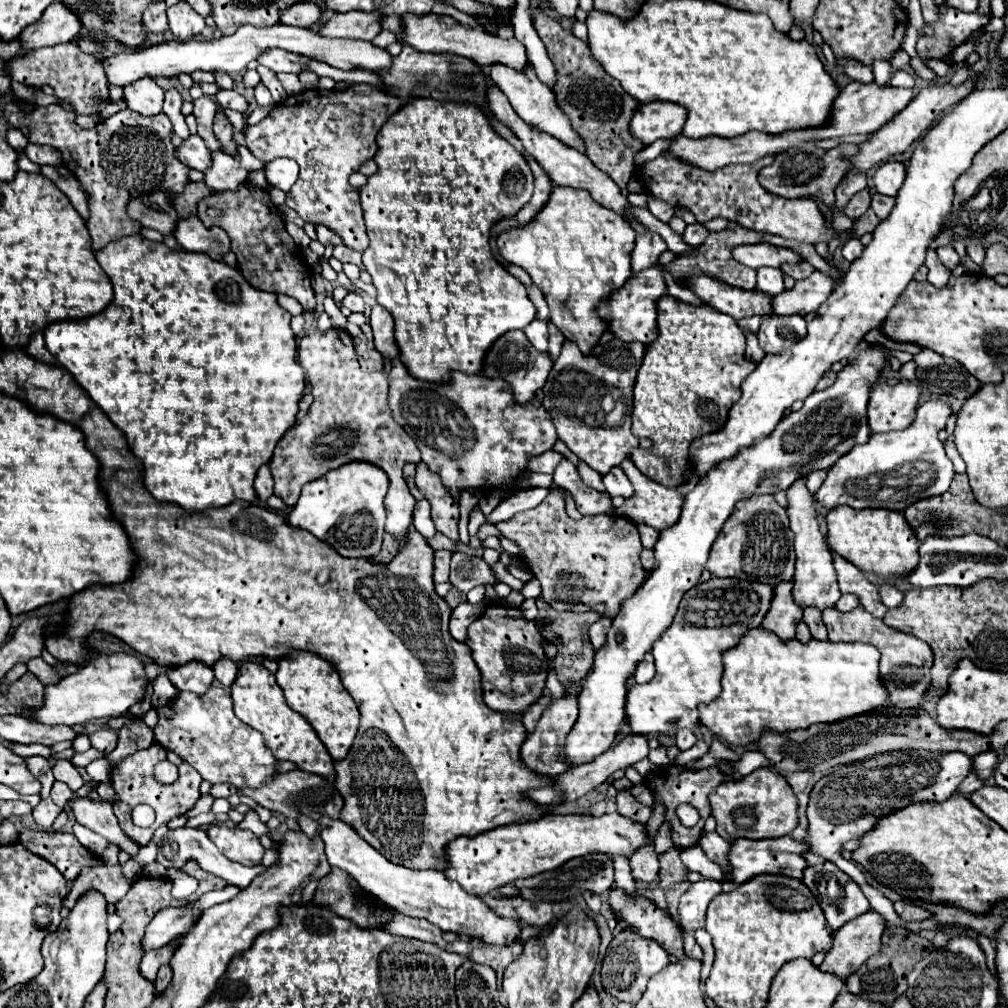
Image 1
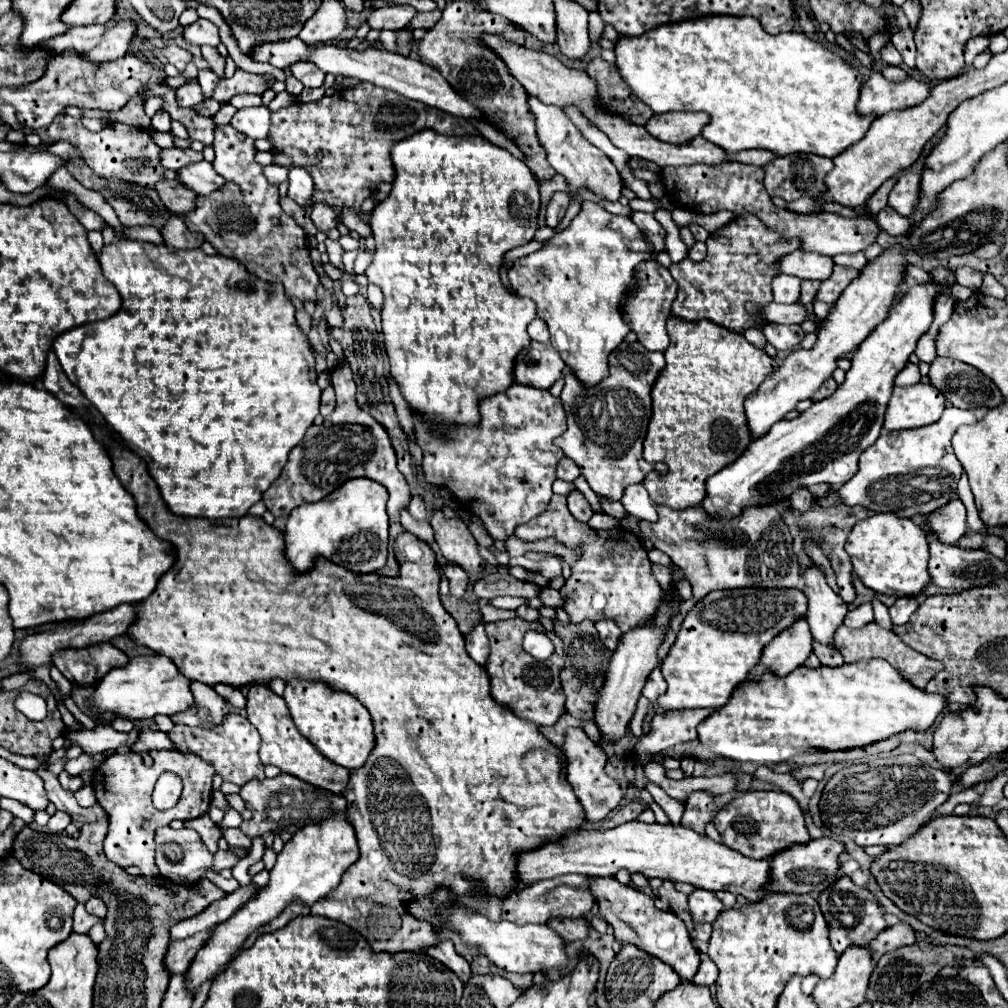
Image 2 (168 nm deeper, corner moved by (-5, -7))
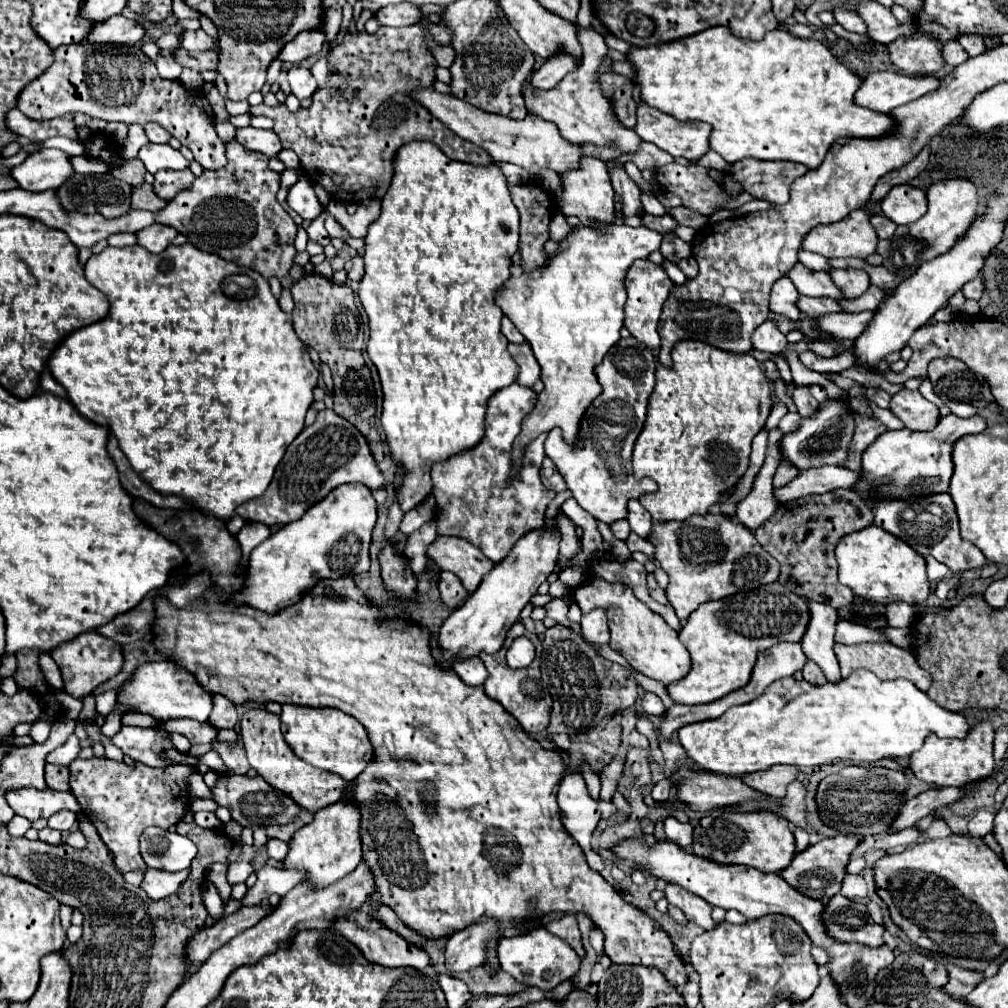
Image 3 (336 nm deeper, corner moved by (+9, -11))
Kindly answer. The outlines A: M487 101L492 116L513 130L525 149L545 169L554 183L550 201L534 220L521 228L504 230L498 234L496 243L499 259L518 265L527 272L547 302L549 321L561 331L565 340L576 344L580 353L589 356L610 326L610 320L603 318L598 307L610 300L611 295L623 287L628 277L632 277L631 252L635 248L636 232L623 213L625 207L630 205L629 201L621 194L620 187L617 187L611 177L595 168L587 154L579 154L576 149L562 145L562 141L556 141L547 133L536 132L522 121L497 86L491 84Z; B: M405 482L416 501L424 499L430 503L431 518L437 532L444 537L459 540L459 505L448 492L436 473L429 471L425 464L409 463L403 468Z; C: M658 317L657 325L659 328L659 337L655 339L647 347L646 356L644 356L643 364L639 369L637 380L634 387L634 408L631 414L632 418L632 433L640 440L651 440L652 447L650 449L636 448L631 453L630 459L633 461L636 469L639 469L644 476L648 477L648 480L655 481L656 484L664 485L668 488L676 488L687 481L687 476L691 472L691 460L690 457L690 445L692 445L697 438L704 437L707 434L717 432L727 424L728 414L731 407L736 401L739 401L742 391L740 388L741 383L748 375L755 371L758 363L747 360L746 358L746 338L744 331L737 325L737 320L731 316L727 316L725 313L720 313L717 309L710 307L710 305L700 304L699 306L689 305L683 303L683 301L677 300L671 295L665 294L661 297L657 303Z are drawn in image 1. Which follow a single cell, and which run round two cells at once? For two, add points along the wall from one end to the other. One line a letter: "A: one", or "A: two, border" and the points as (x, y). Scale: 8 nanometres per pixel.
A: two, border (554, 186), (566, 185), (583, 188), (594, 200), (623, 216)
B: two, border (416, 464), (414, 482), (423, 498)
C: one

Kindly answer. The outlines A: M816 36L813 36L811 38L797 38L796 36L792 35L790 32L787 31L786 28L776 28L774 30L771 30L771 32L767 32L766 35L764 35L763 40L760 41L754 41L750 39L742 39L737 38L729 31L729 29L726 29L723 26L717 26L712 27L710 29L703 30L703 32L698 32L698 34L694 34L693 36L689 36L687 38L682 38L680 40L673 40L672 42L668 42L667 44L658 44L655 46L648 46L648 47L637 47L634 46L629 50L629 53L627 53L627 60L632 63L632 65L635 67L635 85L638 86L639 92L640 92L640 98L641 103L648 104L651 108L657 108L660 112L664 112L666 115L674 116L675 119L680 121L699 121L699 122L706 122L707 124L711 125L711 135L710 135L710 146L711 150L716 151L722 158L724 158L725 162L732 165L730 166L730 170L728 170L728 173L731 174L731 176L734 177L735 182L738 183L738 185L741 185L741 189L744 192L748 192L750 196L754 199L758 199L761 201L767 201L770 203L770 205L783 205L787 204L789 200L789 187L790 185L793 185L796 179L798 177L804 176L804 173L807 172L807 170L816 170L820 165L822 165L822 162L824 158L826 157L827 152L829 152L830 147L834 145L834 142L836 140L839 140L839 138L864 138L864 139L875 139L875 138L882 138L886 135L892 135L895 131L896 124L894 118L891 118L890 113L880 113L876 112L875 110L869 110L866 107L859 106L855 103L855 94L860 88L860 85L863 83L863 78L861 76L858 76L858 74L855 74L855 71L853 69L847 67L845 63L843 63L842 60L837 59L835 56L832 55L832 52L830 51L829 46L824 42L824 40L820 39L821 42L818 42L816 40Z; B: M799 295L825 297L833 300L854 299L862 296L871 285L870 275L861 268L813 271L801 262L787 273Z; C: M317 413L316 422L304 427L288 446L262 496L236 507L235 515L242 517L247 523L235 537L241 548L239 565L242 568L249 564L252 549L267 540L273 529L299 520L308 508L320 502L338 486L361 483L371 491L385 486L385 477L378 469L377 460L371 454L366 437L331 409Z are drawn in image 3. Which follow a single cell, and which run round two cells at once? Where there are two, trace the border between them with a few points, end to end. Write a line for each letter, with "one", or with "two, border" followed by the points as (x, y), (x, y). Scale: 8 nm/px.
A: two, border (730, 164), (751, 156), (757, 159), (795, 161), (809, 168)
B: two, border (829, 270), (830, 279), (847, 298)
C: two, border (247, 523), (265, 523), (272, 529)

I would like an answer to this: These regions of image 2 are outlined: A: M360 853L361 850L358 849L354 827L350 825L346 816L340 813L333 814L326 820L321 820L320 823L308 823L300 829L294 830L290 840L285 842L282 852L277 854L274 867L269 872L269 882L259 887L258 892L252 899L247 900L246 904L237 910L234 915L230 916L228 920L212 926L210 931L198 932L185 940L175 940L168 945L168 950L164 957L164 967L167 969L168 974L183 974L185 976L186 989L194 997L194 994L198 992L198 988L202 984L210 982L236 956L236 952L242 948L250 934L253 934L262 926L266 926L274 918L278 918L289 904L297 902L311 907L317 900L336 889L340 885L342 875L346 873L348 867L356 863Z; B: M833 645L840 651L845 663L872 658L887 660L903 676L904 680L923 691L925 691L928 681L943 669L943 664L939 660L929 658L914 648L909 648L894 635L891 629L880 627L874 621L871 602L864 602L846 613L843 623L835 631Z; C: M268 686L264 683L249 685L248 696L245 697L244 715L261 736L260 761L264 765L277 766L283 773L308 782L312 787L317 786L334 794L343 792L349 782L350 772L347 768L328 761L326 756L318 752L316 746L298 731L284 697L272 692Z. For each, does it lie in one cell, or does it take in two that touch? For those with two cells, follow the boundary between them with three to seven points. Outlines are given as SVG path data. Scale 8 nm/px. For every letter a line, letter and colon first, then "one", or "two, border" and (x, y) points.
A: two, border (209, 931), (207, 938), (192, 957), (186, 970), (182, 973)
B: two, border (873, 621), (859, 628), (849, 627), (843, 623)
C: one

